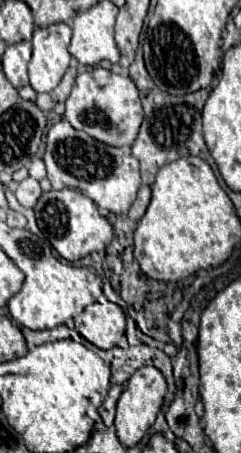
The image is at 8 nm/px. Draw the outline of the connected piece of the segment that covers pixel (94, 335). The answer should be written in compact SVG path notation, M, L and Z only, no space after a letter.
M95 302L83 310L81 318L83 322L79 326L79 334L87 342L103 350L116 346L129 348L125 335L125 314L121 306L113 302Z

